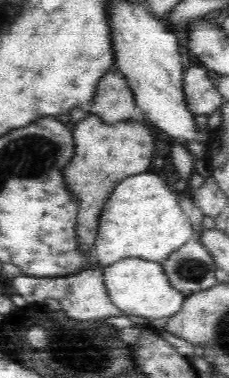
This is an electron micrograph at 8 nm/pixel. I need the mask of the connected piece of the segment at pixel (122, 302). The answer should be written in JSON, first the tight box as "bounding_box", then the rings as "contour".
{"bounding_box":[104,258,186,319],"contour":[[[126,258],[105,266],[104,283],[112,304],[125,315],[138,315],[144,319],[160,319],[170,317],[177,312],[186,298],[174,290],[163,271],[163,266],[155,261],[144,258]]]}

